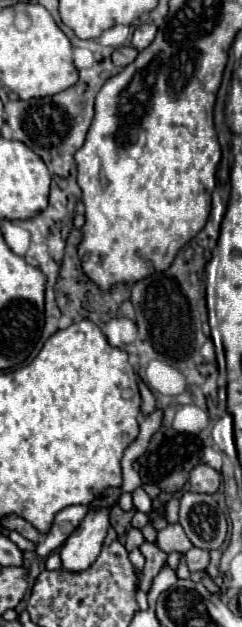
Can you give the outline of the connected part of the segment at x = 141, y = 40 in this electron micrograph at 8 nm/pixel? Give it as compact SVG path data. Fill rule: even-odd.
M140 24L132 36L132 46L136 50L144 50L146 46L150 46L150 42L156 36L156 26L154 24Z

